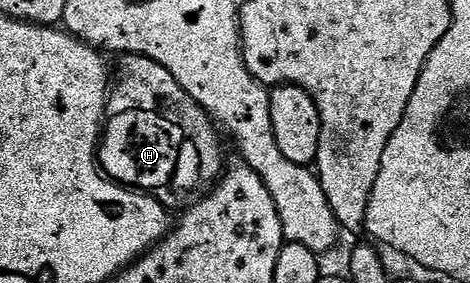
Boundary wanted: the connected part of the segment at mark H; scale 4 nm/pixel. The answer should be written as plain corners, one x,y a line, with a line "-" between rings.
125,53
123,55
124,63
120,66
120,83
113,85
111,87
109,96
108,96
108,109
106,111
107,114
107,122
102,130
102,143
98,152
98,160
102,165
102,169
107,175
107,177
111,178
113,181
119,182
121,185
125,185
129,188
137,188
140,190
149,190
156,191
156,188
160,188
162,186
167,187
172,180
172,176
175,172
175,166
177,166
177,158
179,158
179,150
181,150
181,144
183,144
184,140
184,128
182,128
182,119
180,115
180,106
178,106
178,102
184,102
184,110
192,110
192,116
198,116
198,114
194,114
194,100
193,97
190,97
189,94
185,94
184,89
180,84
178,84
178,80
174,80
174,76
170,76
170,72
166,72
166,68
162,68
162,64
158,64
153,60
153,58
142,57
139,54
130,54

